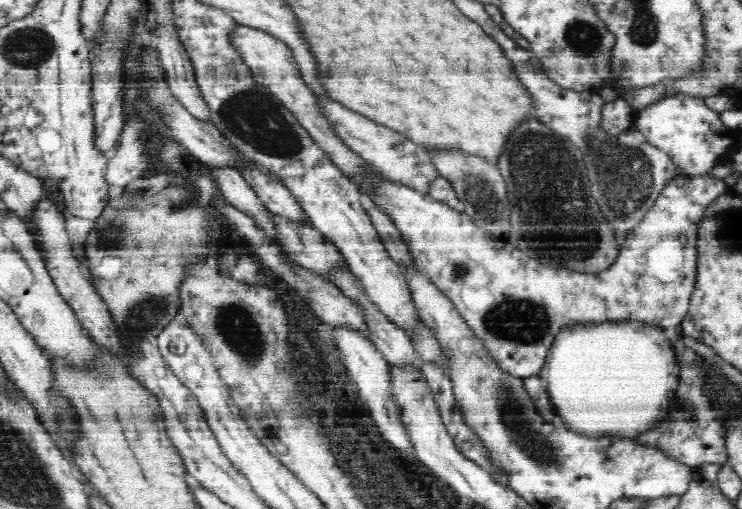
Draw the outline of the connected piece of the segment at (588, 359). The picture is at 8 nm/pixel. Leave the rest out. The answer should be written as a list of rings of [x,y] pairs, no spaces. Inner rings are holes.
[[[600,324],[570,330],[564,328],[556,337],[539,377],[548,380],[552,402],[570,430],[584,432],[588,436],[604,432],[636,436],[638,432],[652,428],[666,414],[678,380],[678,365],[662,329],[646,324]]]

